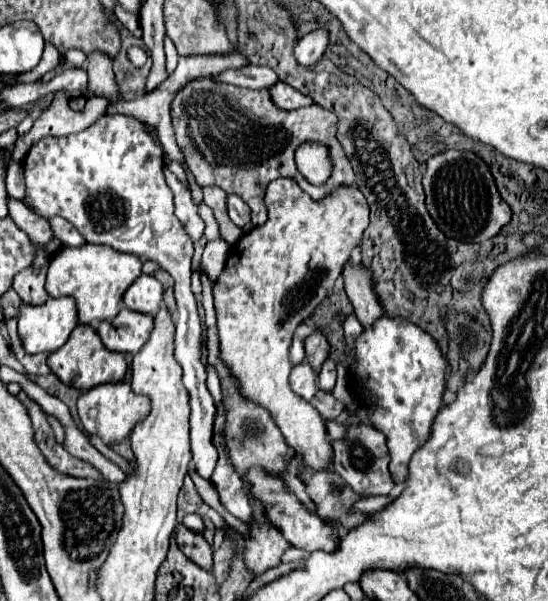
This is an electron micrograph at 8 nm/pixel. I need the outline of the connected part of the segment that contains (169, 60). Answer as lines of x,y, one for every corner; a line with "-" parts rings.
168,36
164,38
164,51
166,56
166,70
171,75
177,67
179,55
175,45

